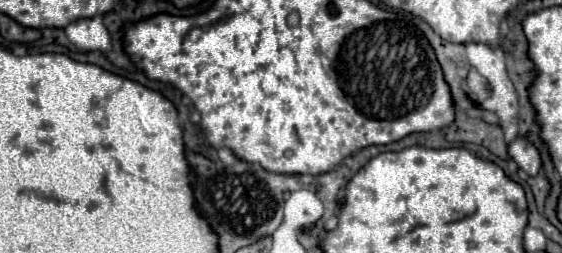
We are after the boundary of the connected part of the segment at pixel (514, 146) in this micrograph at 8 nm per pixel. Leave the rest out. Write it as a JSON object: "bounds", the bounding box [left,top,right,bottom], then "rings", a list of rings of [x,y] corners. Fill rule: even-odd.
{"bounds":[509,137,541,175],"rings":[[[517,137],[509,145],[509,155],[529,175],[537,175],[539,173],[539,169],[541,169],[541,153],[539,153],[539,149],[527,137]]]}

